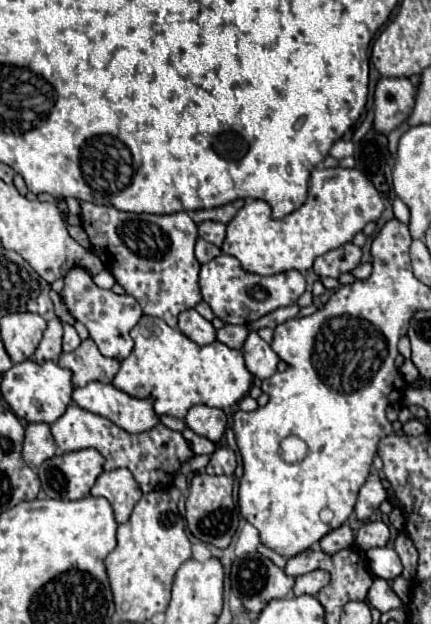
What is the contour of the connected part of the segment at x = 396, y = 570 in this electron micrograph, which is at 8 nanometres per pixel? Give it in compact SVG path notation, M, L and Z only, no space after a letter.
M375 547L367 551L367 559L369 559L369 569L375 577L393 581L397 575L401 575L403 565L401 559L397 555L397 551L393 547Z

